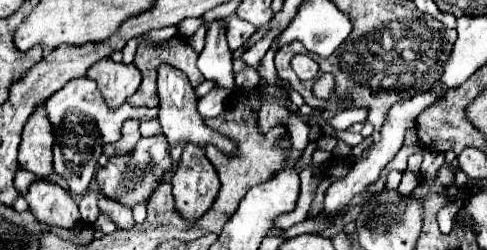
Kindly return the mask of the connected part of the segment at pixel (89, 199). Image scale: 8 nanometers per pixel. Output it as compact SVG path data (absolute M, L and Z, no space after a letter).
M99 189L87 191L83 193L83 197L79 199L79 211L81 211L81 219L87 223L95 223L99 217L99 199L103 197L103 193Z

